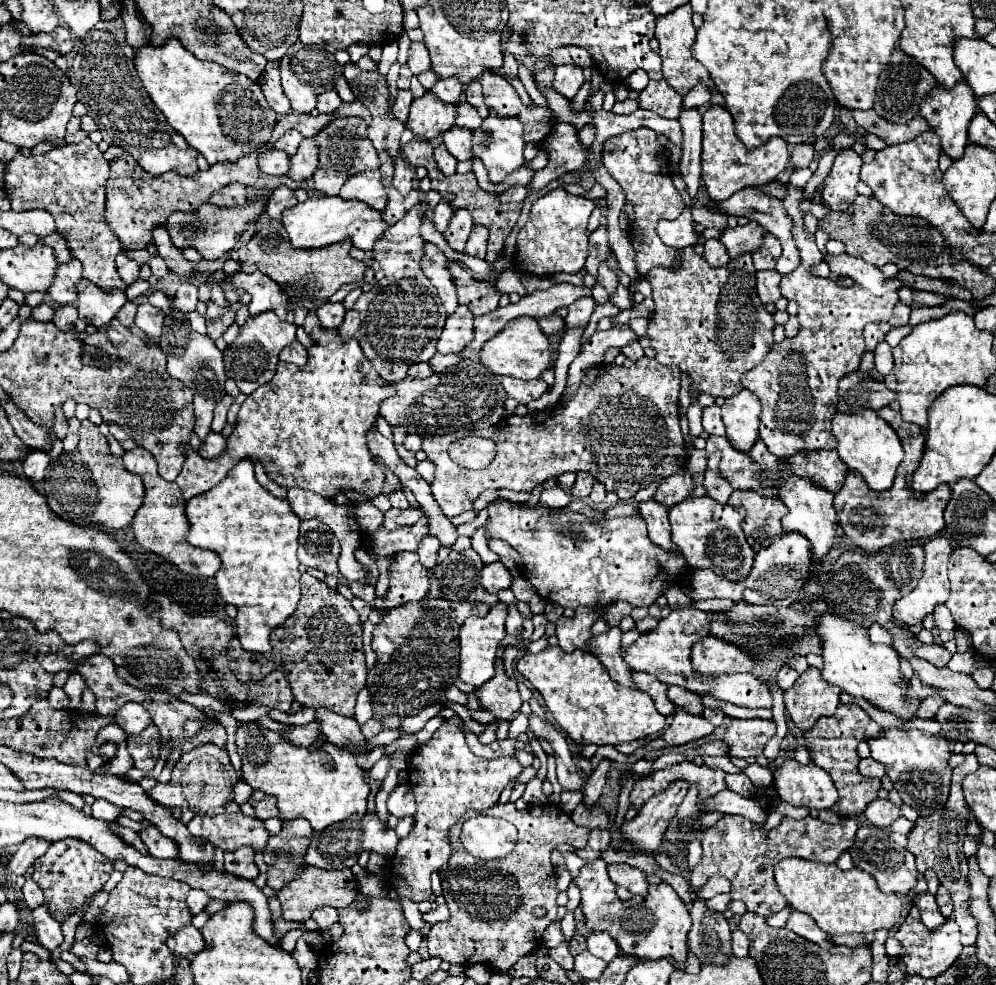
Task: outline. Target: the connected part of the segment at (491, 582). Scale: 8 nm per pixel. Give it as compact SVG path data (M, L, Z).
M493 562L493 564L487 564L487 566L483 568L481 582L483 582L483 586L485 586L487 592L491 592L491 594L499 594L501 590L511 588L513 578L511 578L509 570L507 570L501 562Z

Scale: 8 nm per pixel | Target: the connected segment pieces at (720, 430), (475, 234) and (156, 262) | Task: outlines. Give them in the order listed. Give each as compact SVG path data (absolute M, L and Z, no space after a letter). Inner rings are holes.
M709 406L703 408L703 428L709 434L717 434L717 436L725 436L725 424L721 420L721 408L719 406Z
M475 226L469 240L467 240L467 248L465 254L469 256L477 256L477 258L485 258L485 250L487 250L487 236L489 230L485 226Z
M153 256L147 264L151 266L151 270L153 270L153 274L155 274L157 278L165 278L165 276L171 274L171 270L165 266L163 258L159 258L159 256Z

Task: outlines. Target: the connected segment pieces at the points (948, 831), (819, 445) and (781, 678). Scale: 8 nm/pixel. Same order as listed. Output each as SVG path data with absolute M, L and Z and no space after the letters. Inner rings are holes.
M975 752L967 754L965 762L953 770L951 794L949 794L951 800L947 802L947 804L951 804L951 808L943 808L937 814L931 814L927 818L919 818L915 822L915 828L909 834L909 842L907 842L907 850L915 854L915 862L917 862L919 874L923 874L927 868L937 870L939 882L943 886L947 886L947 890L951 892L953 906L955 906L953 920L959 924L961 944L963 946L969 946L969 944L975 942L977 922L975 922L975 918L971 918L971 914L967 910L967 898L969 898L971 892L969 892L969 886L967 886L967 858L965 858L961 846L963 846L963 840L965 840L965 834L967 834L967 816L969 816L969 810L967 810L967 804L965 804L965 798L963 798L963 792L961 792L961 780L967 774L975 772L977 768L979 768L977 754Z
M789 186L789 194L783 200L783 206L791 218L795 218L795 240L797 248L801 254L801 264L787 276L783 276L781 282L781 294L787 296L787 300L795 300L799 306L797 318L799 318L799 334L795 338L785 338L781 344L773 344L765 360L743 374L743 388L755 392L763 404L761 412L761 426L759 426L759 438L767 444L767 448L777 454L779 458L787 460L795 456L797 452L815 452L815 450L837 450L837 440L831 432L831 416L837 412L837 398L839 398L839 380L857 370L863 354L867 352L865 338L863 338L863 328L867 322L881 322L883 318L891 318L895 304L899 302L897 292L891 292L887 296L871 296L867 290L861 286L853 284L851 288L841 288L837 282L831 278L819 278L811 272L815 264L823 260L823 254L819 252L815 238L807 236L803 232L803 214L799 210L799 200L803 198L801 188Z
M781 666L781 670L777 672L777 684L783 688L783 690L789 690L793 684L795 684L795 680L797 680L797 672L795 670L791 670L791 668L787 668L787 666Z

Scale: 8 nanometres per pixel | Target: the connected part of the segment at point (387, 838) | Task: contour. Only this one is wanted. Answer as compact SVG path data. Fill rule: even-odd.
M363 816L361 820L343 820L321 832L313 832L307 852L305 852L305 862L309 866L321 868L321 870L351 868L353 864L357 864L357 858L363 850L373 850L373 852L379 852L385 858L389 858L391 854L395 854L397 842L399 842L399 838L397 838L395 830L387 828L377 816Z

